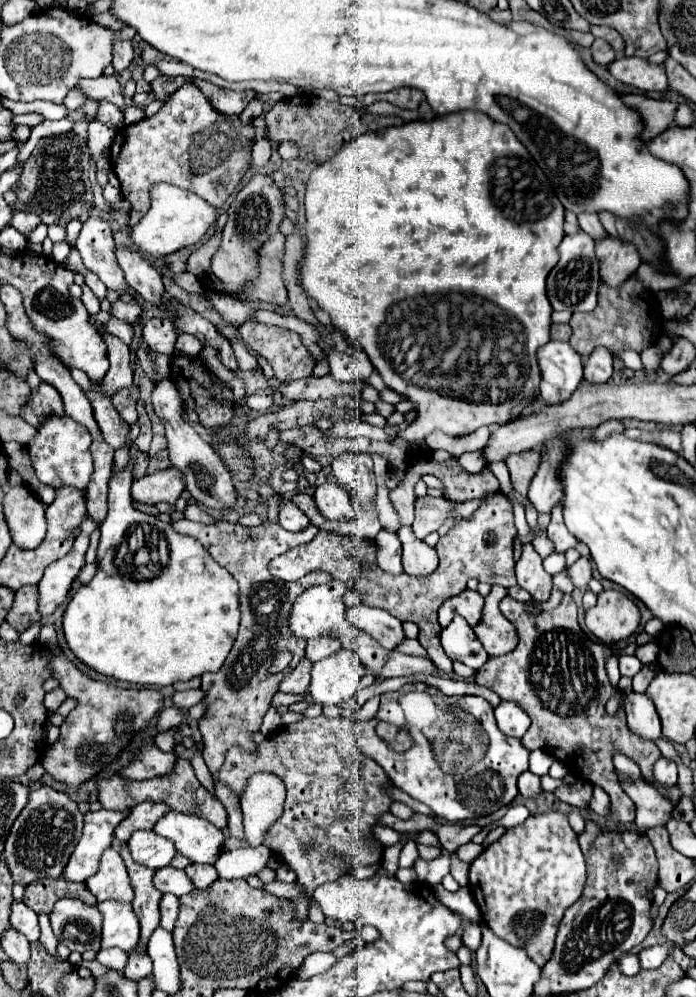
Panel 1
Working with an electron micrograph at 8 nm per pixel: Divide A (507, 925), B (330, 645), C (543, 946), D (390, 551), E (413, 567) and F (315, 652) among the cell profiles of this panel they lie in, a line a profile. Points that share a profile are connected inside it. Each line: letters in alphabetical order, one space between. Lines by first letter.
A C
B F
D
E

